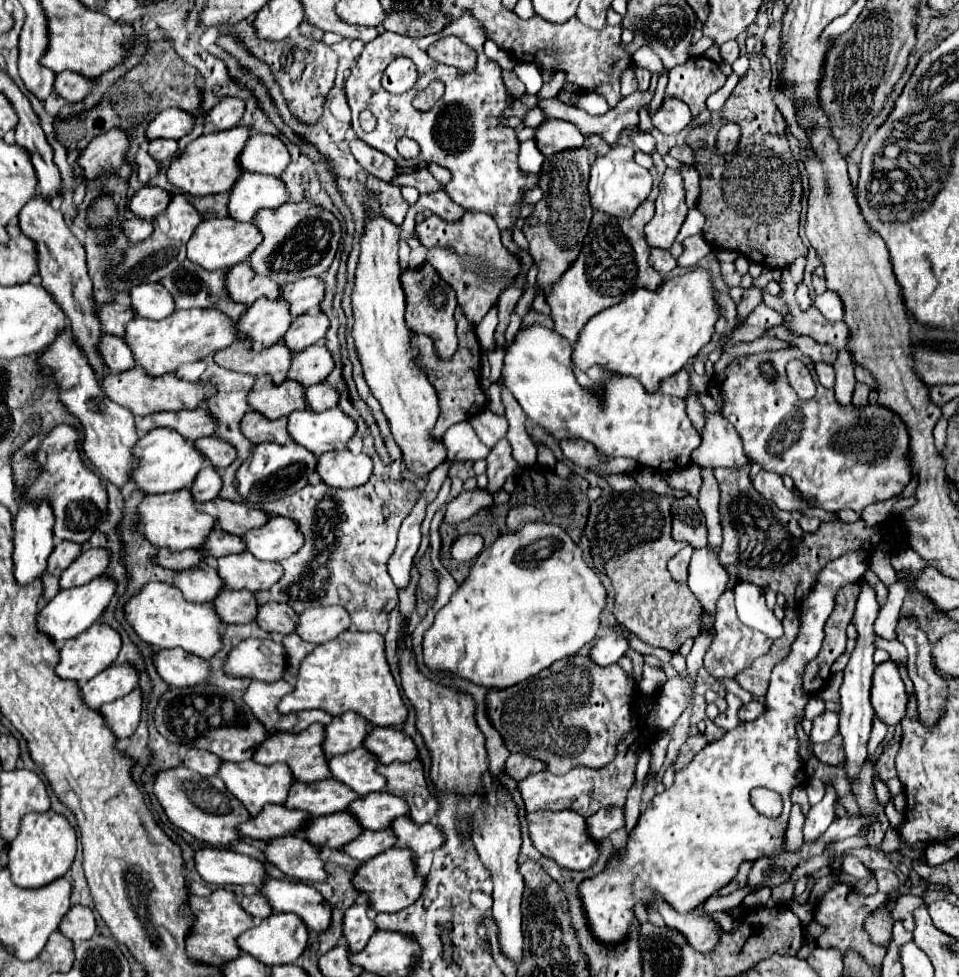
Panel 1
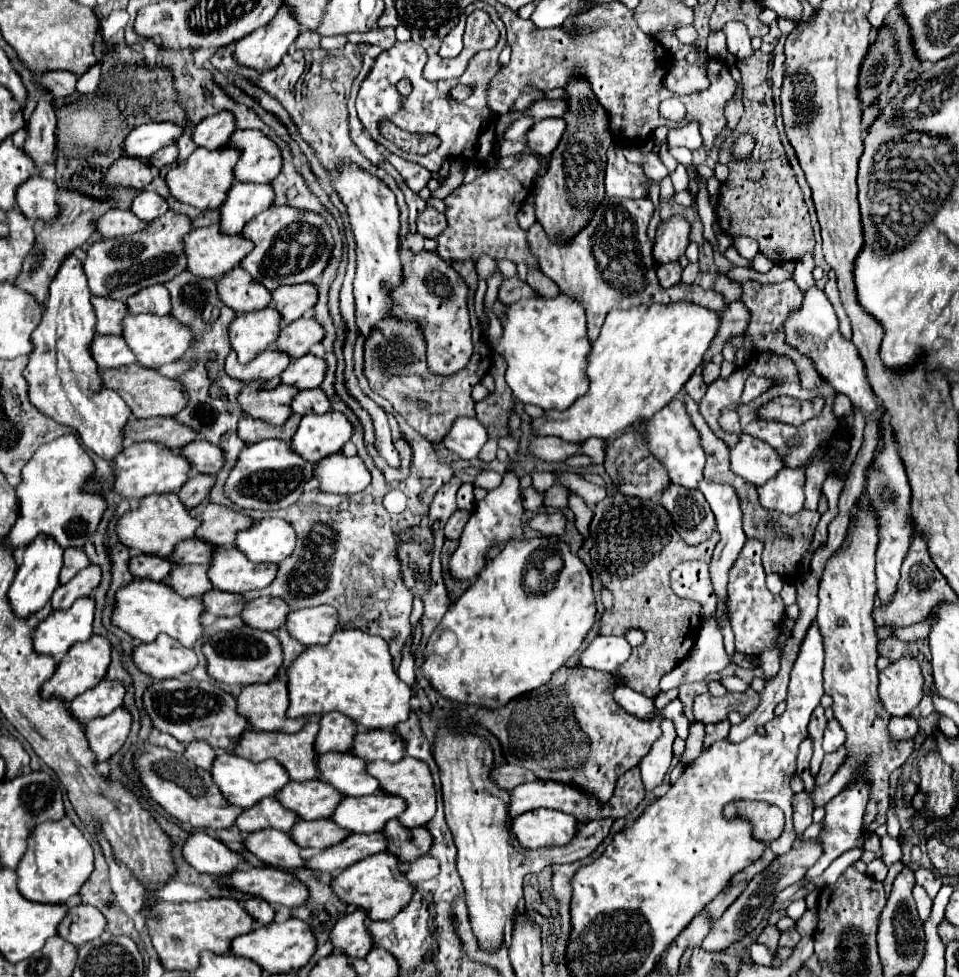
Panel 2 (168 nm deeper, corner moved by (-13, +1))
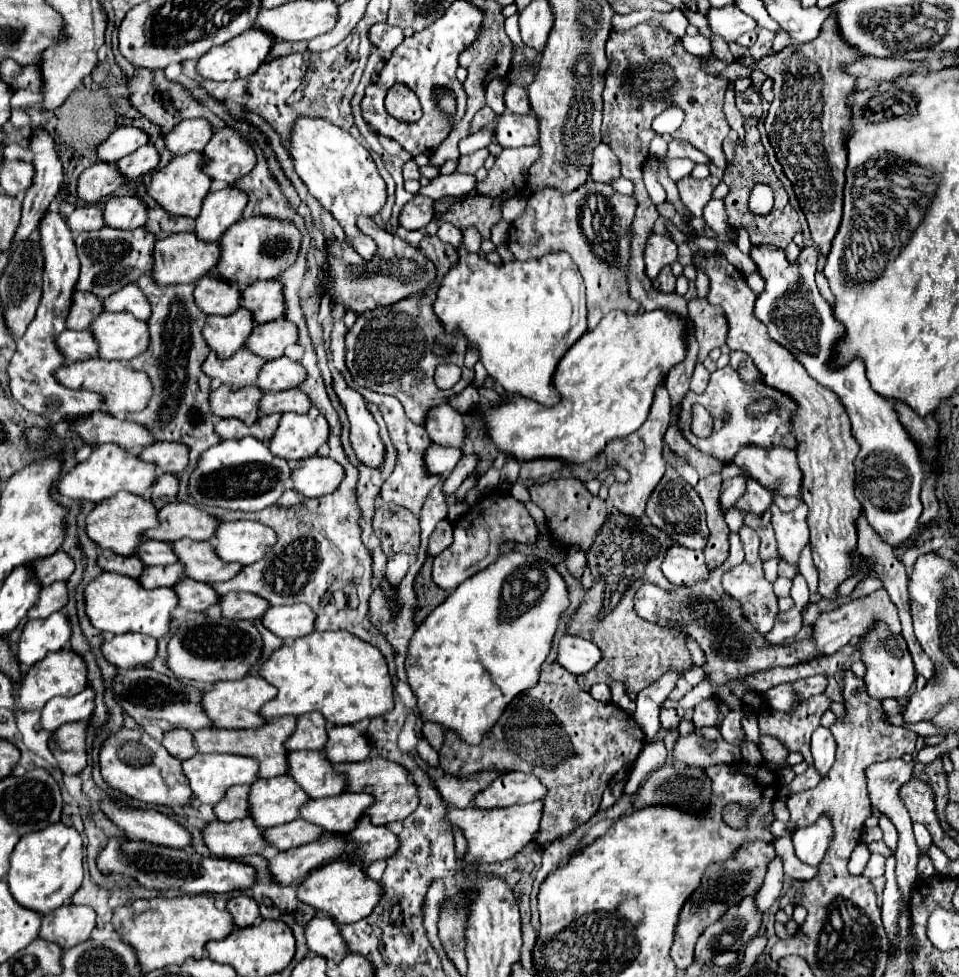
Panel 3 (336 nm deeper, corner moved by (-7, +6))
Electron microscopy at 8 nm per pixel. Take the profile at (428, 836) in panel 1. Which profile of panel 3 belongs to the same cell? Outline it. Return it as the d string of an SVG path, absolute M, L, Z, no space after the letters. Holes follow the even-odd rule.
M360 817L346 839L354 843L352 855L358 855L358 861L364 867L368 867L372 861L388 859L390 853L396 851L396 835L384 825L374 827L368 817Z

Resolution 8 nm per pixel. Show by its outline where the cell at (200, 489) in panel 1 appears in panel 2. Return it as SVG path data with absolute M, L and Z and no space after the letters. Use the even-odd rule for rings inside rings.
M192 474L190 482L186 482L186 486L182 486L178 496L182 498L182 502L186 502L188 508L194 508L194 506L208 500L208 494L210 494L212 486L214 486L214 476Z

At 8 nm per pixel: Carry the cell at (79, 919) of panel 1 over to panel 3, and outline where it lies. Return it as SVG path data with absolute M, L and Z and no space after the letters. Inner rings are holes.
M62 905L60 909L56 909L56 913L42 917L38 937L56 943L62 949L70 949L72 945L84 943L90 937L94 919L94 909L88 909L86 905Z

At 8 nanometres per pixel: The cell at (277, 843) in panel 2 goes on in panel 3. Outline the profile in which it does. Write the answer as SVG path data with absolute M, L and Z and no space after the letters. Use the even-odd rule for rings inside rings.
M250 817L232 823L210 821L202 829L202 837L204 837L204 845L216 857L236 859L236 857L260 853L260 849L266 847L262 829L256 827L256 823Z

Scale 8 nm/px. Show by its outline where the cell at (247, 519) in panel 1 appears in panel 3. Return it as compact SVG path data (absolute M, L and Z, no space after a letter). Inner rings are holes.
M178 501L158 509L158 521L160 521L158 527L144 531L144 539L170 543L180 537L188 537L194 541L208 541L212 539L212 533L216 531L218 523L206 511Z

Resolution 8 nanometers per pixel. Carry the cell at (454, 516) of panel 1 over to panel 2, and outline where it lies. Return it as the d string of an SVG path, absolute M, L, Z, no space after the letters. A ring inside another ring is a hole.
M456 510L456 512L450 516L450 520L448 520L446 528L444 528L446 538L460 538L462 528L464 528L464 524L470 520L470 516L472 516L470 510Z

